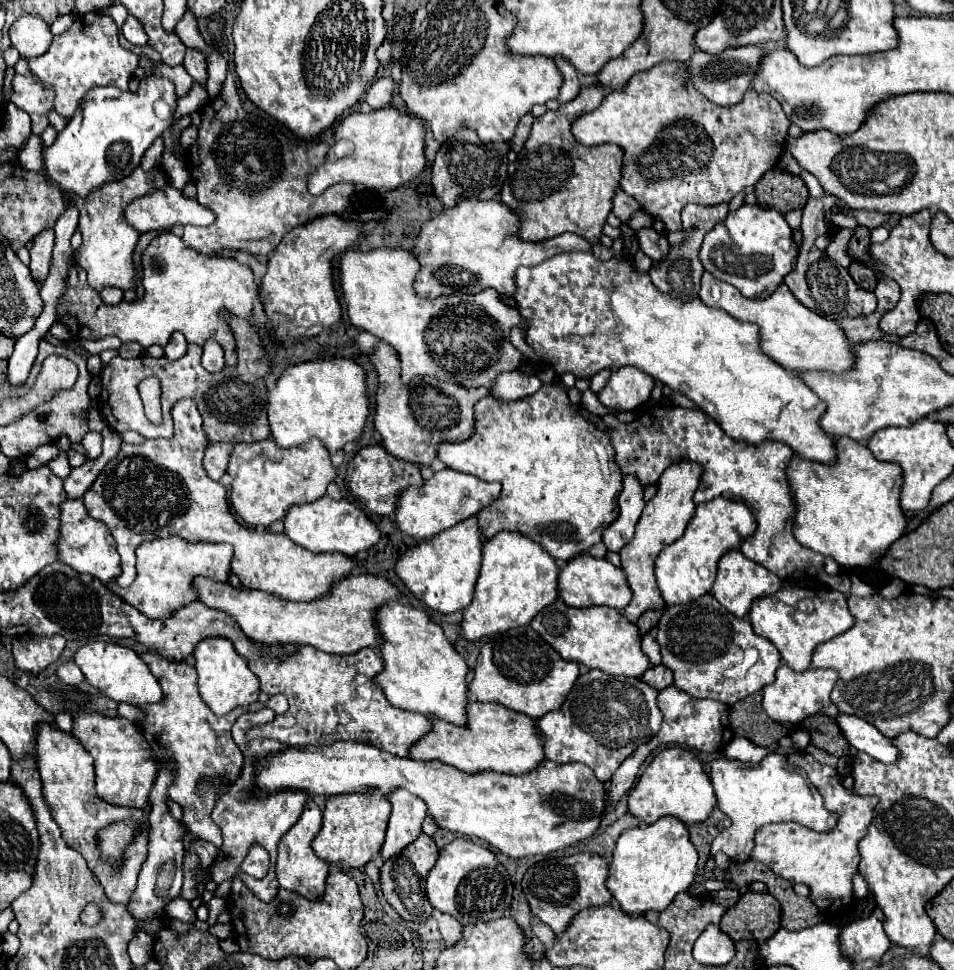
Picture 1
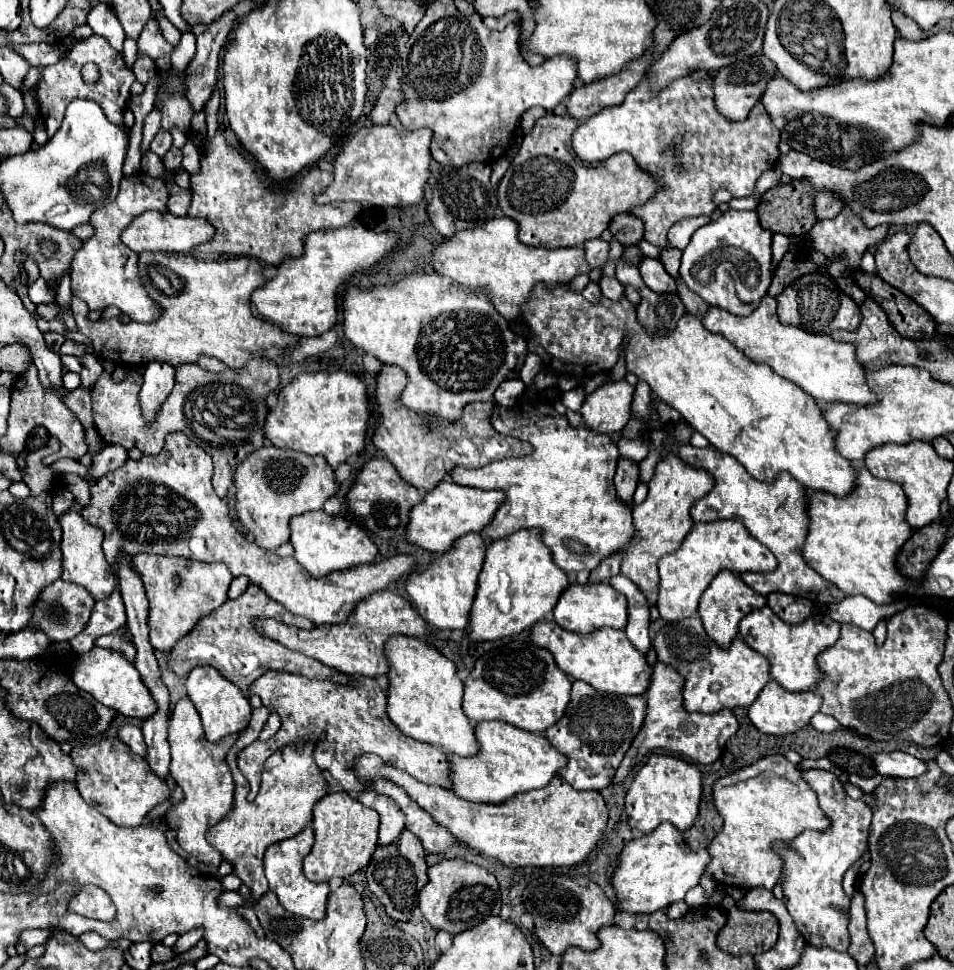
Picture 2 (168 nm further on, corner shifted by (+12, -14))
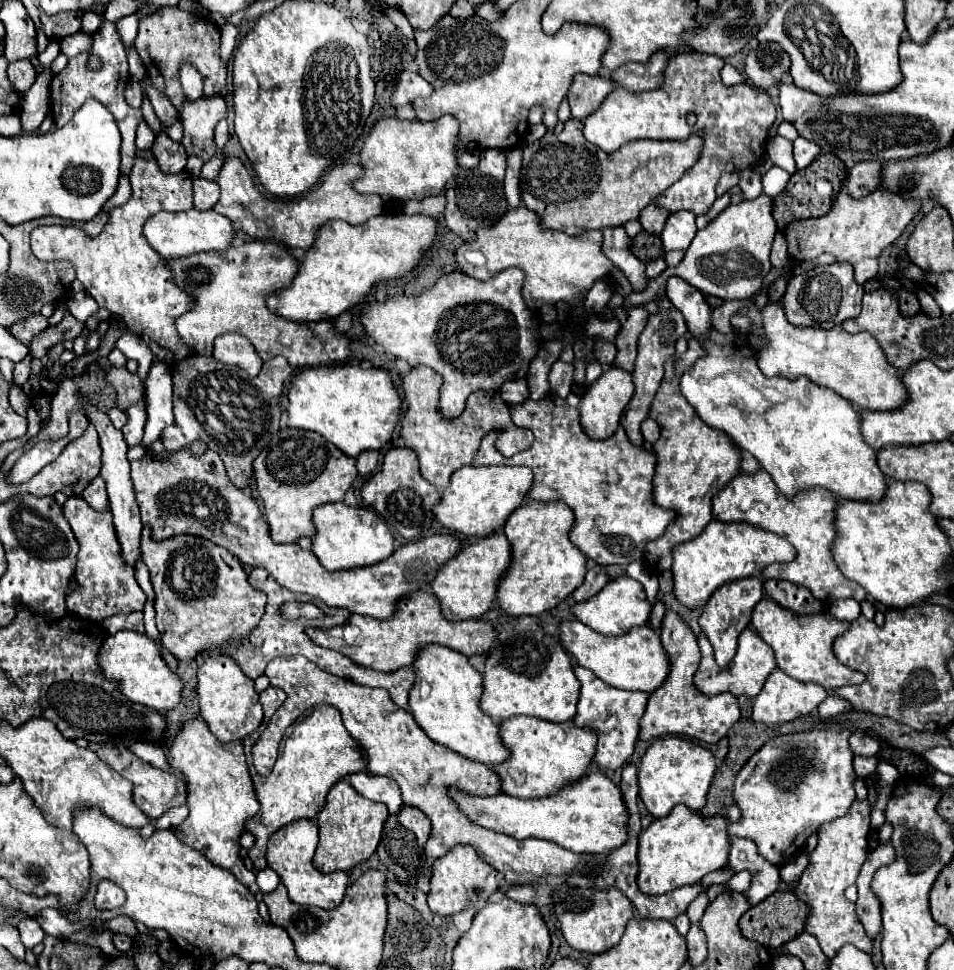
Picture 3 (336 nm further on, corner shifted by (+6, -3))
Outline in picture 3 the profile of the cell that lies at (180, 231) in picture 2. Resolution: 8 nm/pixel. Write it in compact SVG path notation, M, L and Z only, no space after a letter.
M190 209L184 213L164 213L158 211L144 223L144 237L148 239L150 247L158 251L162 257L172 259L172 257L182 257L182 255L192 255L200 251L222 251L232 245L232 233L234 227L228 217L208 209L208 211L198 211Z

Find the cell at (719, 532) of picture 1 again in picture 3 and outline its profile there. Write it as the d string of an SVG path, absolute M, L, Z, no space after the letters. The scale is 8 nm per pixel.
M712 519L706 529L692 541L684 541L672 551L674 595L680 605L698 609L704 607L708 597L724 583L758 575L770 563L788 563L796 557L796 549L766 529L752 527L750 523L722 523Z

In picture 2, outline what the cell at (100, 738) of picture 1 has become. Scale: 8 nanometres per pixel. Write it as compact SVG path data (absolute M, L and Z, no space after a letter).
M106 738L92 746L80 746L70 752L74 764L82 770L78 774L78 790L90 806L106 814L118 826L140 826L148 812L170 798L168 784L152 774L144 758L134 754L124 742Z

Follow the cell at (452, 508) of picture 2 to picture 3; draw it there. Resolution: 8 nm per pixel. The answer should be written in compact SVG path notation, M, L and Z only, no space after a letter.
M462 467L452 473L450 485L442 491L442 501L434 507L434 517L450 531L466 537L486 537L502 527L508 515L524 503L530 485L532 471L528 467Z

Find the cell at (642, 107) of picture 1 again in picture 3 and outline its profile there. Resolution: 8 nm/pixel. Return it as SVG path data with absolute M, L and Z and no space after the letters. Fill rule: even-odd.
M678 53L666 69L666 83L658 89L634 93L616 87L604 103L584 119L584 137L606 153L614 153L620 145L632 139L656 141L686 141L690 135L700 135L704 141L700 159L688 169L680 181L668 187L654 203L668 213L680 209L704 215L714 199L716 185L722 173L742 173L764 159L764 145L770 139L770 127L776 121L776 107L770 95L748 83L726 87L720 81L724 61L716 55ZM688 113L696 115L696 123L688 125Z

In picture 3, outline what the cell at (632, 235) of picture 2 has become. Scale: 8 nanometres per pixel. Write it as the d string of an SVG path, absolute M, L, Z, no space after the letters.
M648 205L648 207L644 207L642 213L640 213L640 217L638 217L642 229L648 231L648 233L656 233L656 235L662 231L666 219L668 219L668 211L664 211L664 209L658 207L658 205Z

